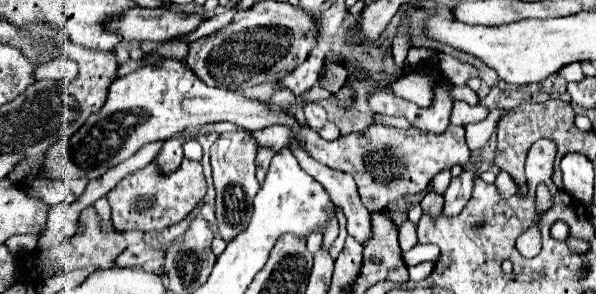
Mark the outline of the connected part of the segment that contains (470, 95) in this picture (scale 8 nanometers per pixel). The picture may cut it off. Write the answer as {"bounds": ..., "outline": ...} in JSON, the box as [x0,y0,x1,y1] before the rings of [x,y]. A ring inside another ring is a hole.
{"bounds":[451,86,479,106],"outline":[[[459,86],[457,90],[451,92],[451,96],[455,96],[455,100],[465,100],[471,106],[477,106],[477,102],[479,102],[477,94],[471,88],[467,88],[467,86]]]}

